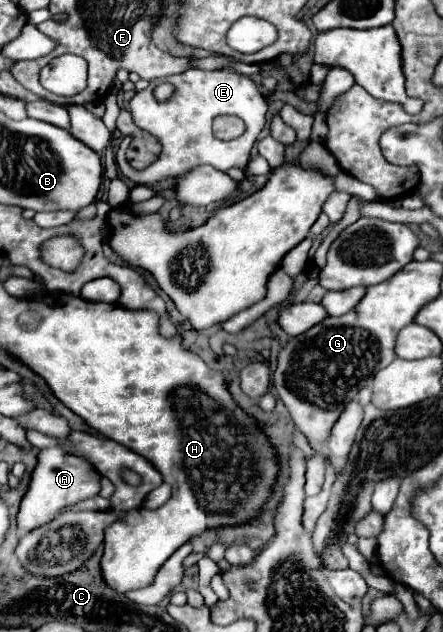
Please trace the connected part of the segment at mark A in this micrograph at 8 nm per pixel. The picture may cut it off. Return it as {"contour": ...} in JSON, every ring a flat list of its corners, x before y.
{"contour":[[44,448,38,454,38,466,32,474,30,488,20,504,18,512,18,532,28,534,48,522,52,522,64,508,74,506,82,500,94,498,100,494,100,474,92,464,78,456,70,456,62,452,62,448]]}

